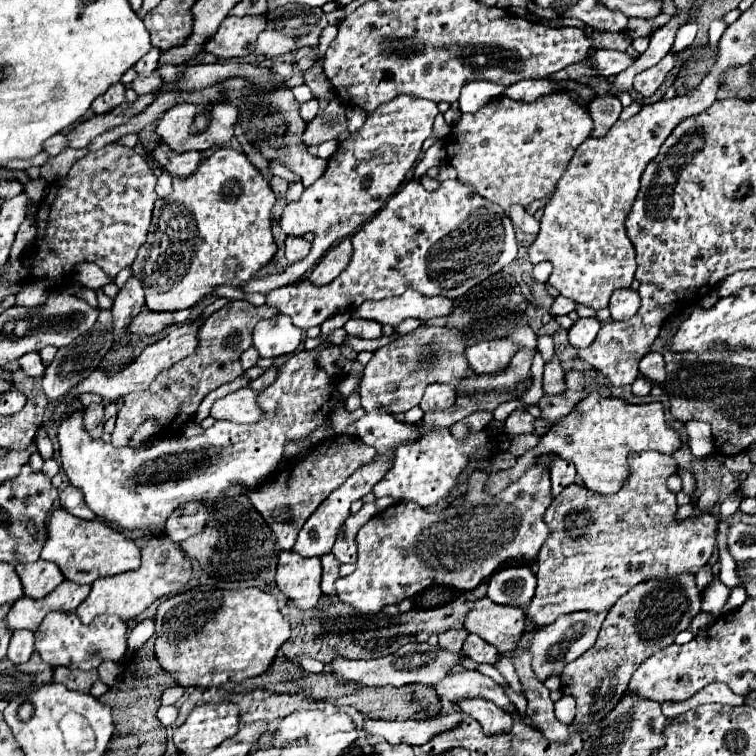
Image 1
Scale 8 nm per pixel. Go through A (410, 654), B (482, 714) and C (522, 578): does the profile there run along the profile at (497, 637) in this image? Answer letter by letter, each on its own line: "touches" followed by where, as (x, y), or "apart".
A: apart
B: apart
C: touches (504, 604)

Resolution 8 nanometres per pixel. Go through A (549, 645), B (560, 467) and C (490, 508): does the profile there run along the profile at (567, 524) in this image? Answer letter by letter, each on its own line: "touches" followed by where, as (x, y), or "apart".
A: touches (572, 612)
B: touches (562, 490)
C: touches (547, 528)

